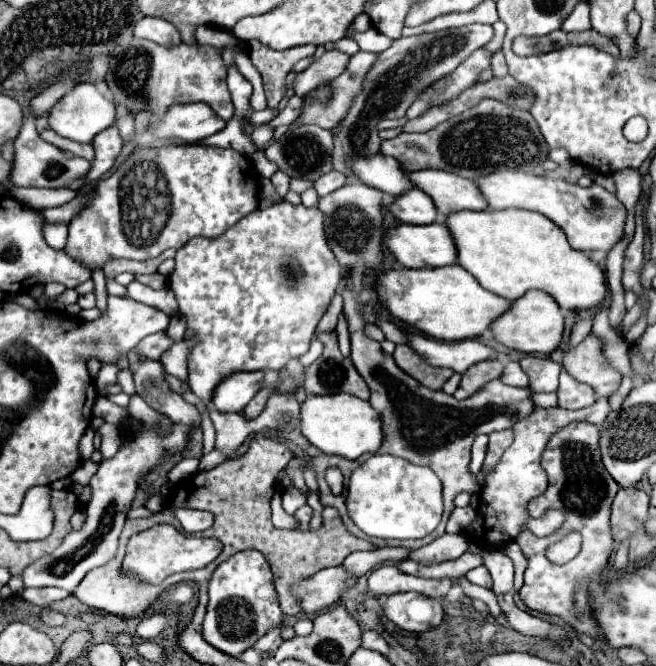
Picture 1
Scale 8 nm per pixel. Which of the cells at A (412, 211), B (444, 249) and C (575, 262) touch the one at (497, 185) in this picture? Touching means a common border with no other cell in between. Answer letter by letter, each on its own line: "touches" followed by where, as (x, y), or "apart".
A: apart
B: apart
C: touches (542, 215)

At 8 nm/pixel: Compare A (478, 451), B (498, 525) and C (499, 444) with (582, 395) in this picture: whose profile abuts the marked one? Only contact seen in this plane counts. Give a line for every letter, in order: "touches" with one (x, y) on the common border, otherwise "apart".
A: apart
B: touches (575, 409)
C: apart

